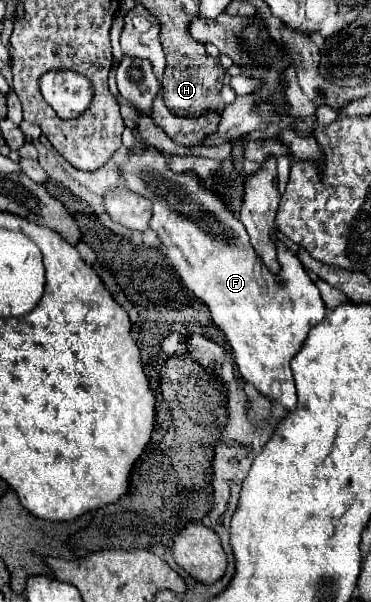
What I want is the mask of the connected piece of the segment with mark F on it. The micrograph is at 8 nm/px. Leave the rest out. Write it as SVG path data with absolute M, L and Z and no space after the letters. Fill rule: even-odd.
M145 144L141 148L137 146L127 150L125 160L119 164L119 174L131 192L153 200L149 226L161 240L165 256L175 272L191 270L179 272L179 278L183 280L183 286L191 288L191 292L195 292L195 296L211 308L211 320L225 334L243 380L251 382L269 400L281 402L287 410L293 410L297 396L289 362L301 350L309 330L325 318L325 304L319 290L307 276L299 258L281 240L273 240L281 264L281 270L273 274L253 250L245 226L235 214L231 214L225 198L211 192L211 188L207 188L195 172L171 172L169 162L171 156ZM153 178L169 178L175 186L179 186L185 200L191 200L191 208L175 208L163 202L149 188ZM195 208L201 212L195 212ZM255 264L259 274L255 272Z

